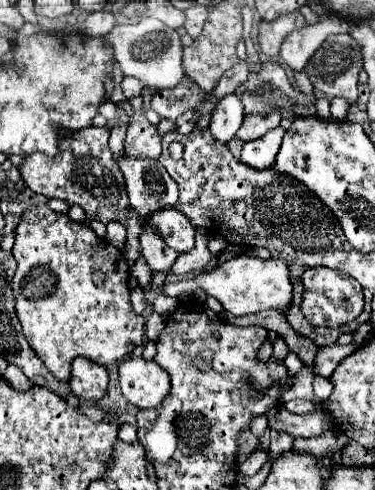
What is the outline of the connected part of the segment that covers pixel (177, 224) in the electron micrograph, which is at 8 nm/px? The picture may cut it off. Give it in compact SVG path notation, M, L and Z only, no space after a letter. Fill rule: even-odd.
M177 209L157 211L157 215L151 215L145 223L157 227L157 231L165 239L165 243L171 249L175 249L177 253L191 251L195 245L195 227Z

